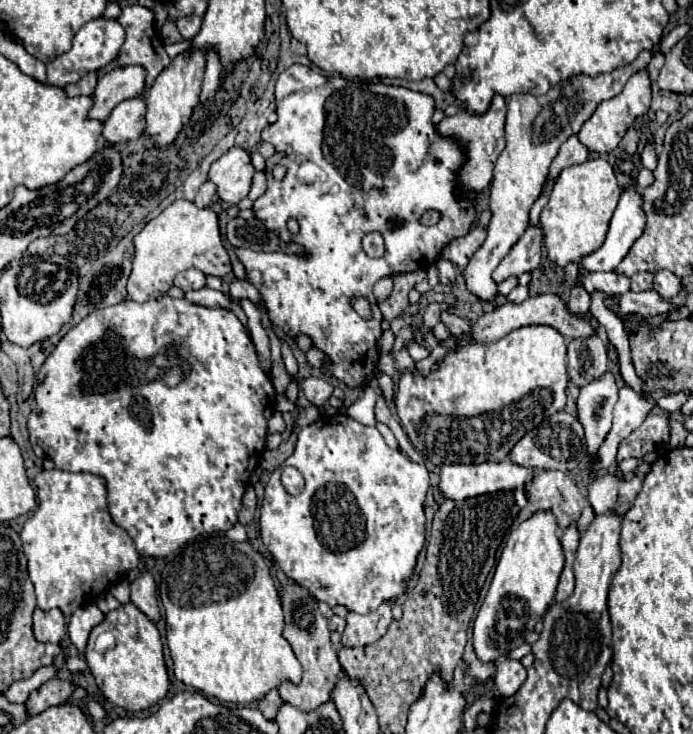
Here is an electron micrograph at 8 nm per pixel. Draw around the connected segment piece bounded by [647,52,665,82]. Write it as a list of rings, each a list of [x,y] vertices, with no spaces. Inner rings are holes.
[[[655,54],[653,58],[651,58],[651,62],[649,62],[649,66],[647,66],[647,72],[649,72],[649,78],[651,78],[651,82],[655,82],[655,78],[659,76],[659,70],[661,70],[661,66],[663,66],[663,54]]]

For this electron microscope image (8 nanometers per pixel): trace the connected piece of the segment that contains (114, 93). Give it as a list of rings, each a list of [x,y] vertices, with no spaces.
[[[125,66],[125,68],[115,68],[107,72],[99,82],[93,92],[93,106],[89,110],[89,120],[101,120],[105,122],[111,110],[135,96],[133,88],[139,88],[139,92],[145,86],[145,70],[141,66]]]

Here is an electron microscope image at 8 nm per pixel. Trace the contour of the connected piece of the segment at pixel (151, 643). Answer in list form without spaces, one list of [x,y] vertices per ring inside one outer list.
[[[127,602],[105,614],[105,622],[111,626],[97,624],[91,630],[85,658],[89,670],[103,690],[103,694],[123,710],[147,710],[165,698],[169,690],[169,676],[163,662],[163,644],[157,626],[133,604]]]

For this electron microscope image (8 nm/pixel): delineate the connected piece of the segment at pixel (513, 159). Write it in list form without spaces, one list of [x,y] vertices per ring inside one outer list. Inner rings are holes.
[[[631,64],[615,68],[613,72],[607,72],[601,76],[573,74],[567,80],[563,80],[561,84],[553,86],[543,96],[513,94],[507,98],[507,124],[505,124],[507,148],[499,154],[499,158],[495,162],[491,198],[489,198],[489,208],[493,212],[493,218],[491,218],[491,224],[487,230],[487,240],[465,266],[467,288],[477,298],[493,300],[497,296],[497,284],[493,282],[491,272],[497,268],[497,264],[503,260],[503,256],[511,250],[511,246],[527,230],[529,210],[541,194],[549,164],[555,158],[559,146],[569,136],[579,134],[581,126],[595,112],[597,104],[617,96],[633,74],[635,74],[635,70]]]

